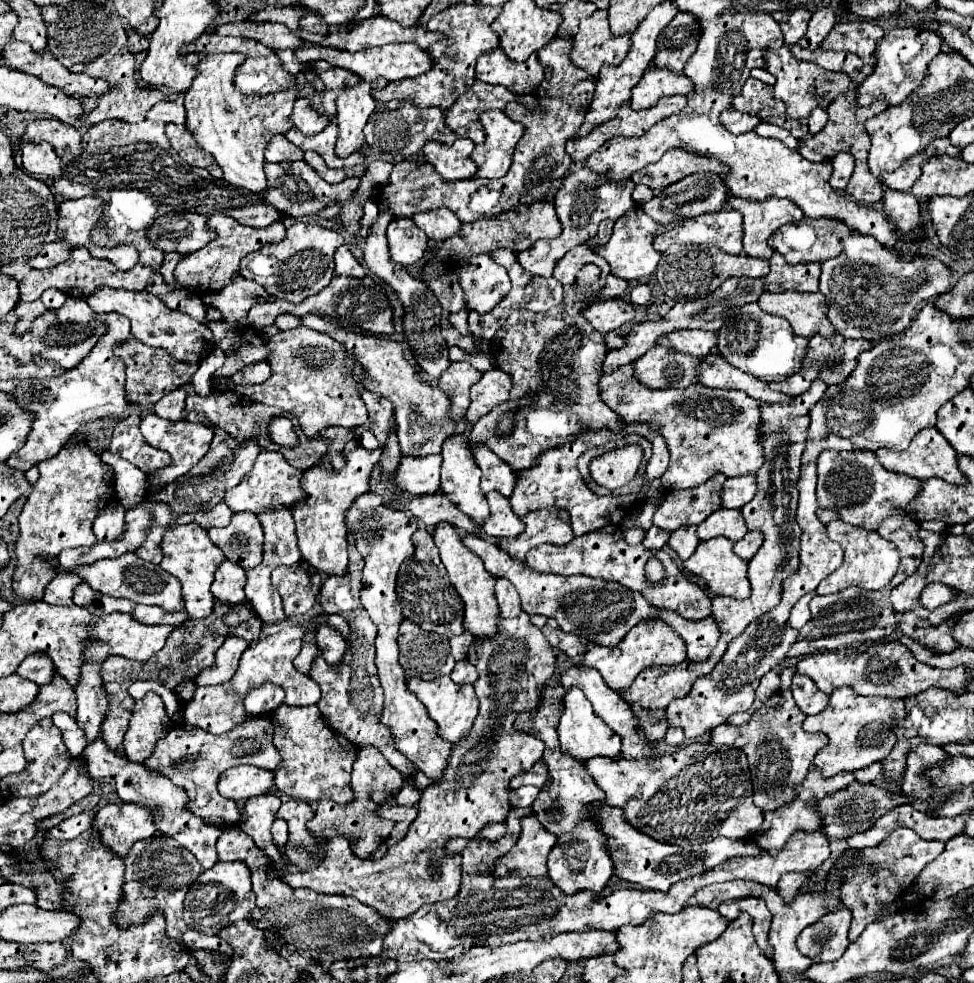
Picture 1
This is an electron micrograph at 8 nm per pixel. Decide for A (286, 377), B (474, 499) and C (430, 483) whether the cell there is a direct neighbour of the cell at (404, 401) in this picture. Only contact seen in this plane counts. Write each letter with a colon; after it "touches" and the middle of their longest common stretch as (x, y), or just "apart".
A: touches (342, 347)
B: touches (446, 440)
C: touches (420, 455)

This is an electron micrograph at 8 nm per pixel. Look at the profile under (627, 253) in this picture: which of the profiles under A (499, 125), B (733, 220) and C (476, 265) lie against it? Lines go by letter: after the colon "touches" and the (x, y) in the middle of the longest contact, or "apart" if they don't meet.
A: apart
B: touches (653, 246)
C: apart

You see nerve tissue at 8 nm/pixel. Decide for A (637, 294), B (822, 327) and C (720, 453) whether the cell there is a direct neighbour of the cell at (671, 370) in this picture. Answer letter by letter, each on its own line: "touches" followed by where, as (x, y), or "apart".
A: apart
B: apart
C: touches (656, 389)

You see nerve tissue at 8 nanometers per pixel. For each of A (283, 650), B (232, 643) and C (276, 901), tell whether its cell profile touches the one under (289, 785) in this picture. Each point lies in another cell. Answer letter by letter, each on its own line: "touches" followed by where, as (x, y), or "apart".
A: touches (299, 705)
B: apart
C: apart

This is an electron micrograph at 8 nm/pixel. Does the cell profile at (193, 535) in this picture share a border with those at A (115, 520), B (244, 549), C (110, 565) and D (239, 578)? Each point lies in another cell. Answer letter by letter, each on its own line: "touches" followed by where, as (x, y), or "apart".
A: apart
B: touches (216, 545)
C: touches (178, 583)
D: touches (213, 580)

